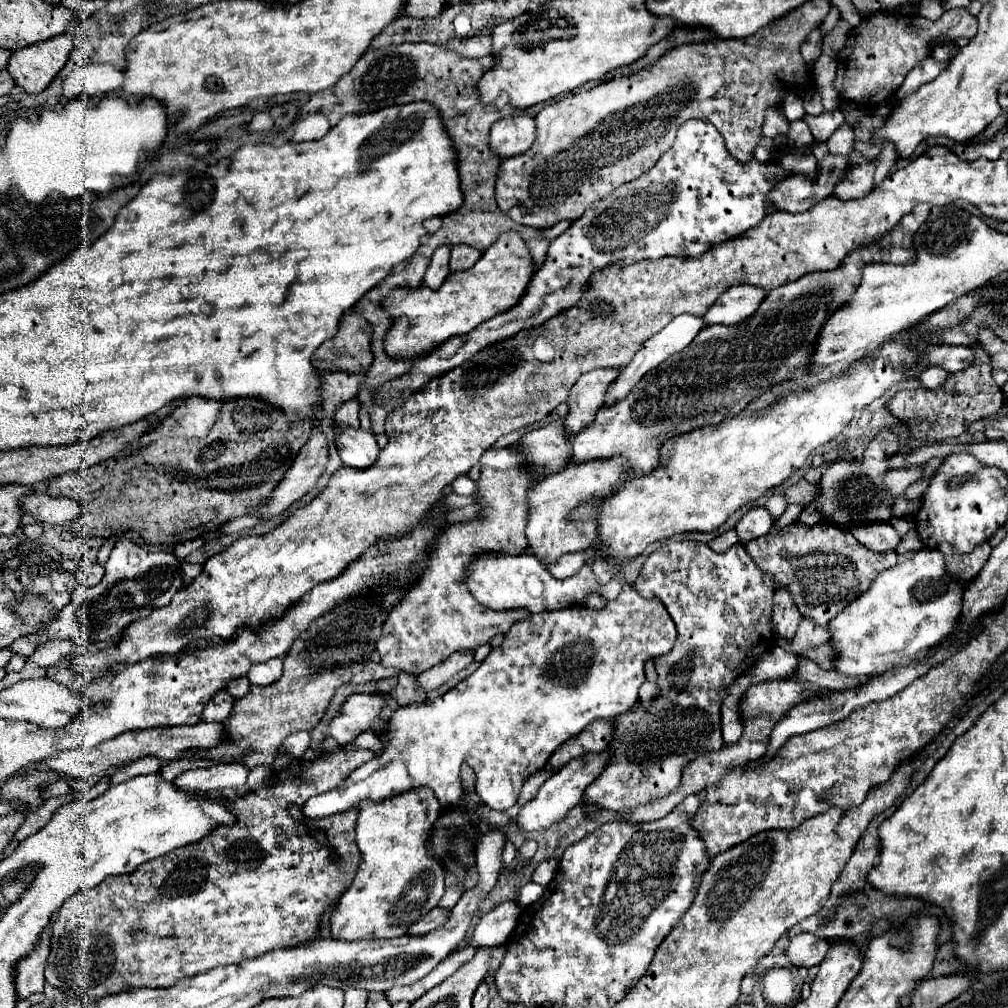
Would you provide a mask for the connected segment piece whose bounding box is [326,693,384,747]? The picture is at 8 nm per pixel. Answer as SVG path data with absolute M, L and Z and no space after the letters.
M376 693L350 695L338 709L336 717L326 723L326 733L334 737L342 747L348 745L358 733L370 729L370 723L384 707L384 699Z

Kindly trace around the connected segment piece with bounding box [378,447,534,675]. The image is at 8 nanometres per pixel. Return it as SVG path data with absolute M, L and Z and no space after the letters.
M508 447L500 451L488 449L482 459L482 475L478 479L480 499L484 505L484 519L474 523L454 523L440 535L436 551L432 551L432 563L422 575L420 583L404 597L404 603L392 609L388 615L382 637L378 641L378 653L384 667L394 667L412 675L418 675L458 649L480 647L494 635L506 633L516 619L526 619L531 613L527 609L492 611L480 605L462 583L464 567L476 553L504 551L518 555L526 549L524 525L526 525L526 493L534 485L532 475L524 469L522 457L512 453Z

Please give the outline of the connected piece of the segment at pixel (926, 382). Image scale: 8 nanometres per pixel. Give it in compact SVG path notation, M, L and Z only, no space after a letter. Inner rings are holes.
M933 366L920 373L917 380L927 389L935 389L946 381L946 377L948 377L948 371L946 369Z

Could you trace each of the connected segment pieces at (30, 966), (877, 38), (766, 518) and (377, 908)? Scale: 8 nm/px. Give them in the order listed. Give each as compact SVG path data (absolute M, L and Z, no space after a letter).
M44 931L34 949L16 961L14 965L14 989L18 999L28 999L34 993L42 993L44 967L50 953L50 933Z
M948 9L938 21L930 21L918 15L886 15L878 11L866 17L866 23L860 23L840 49L834 89L842 99L848 101L858 101L864 105L884 103L894 97L904 77L920 63L922 57L930 55L932 47L956 41L960 37L972 39L976 35L976 29L978 21L974 15L970 15L968 9Z
M754 507L750 509L738 523L736 523L736 533L740 543L748 543L756 539L758 535L766 535L774 525L774 517L764 509L764 507Z
M420 787L420 791L410 791L408 795L398 795L396 799L384 799L384 803L364 803L364 807L360 807L358 821L356 821L356 845L360 849L362 859L360 859L360 865L358 865L354 881L344 891L344 895L338 899L338 903L336 903L334 911L332 911L332 917L330 917L332 939L338 939L338 941L362 941L362 939L392 939L392 937L402 937L402 935L408 933L410 925L414 925L422 915L426 915L428 911L432 911L438 905L440 897L444 895L444 867L440 867L440 863L428 853L430 831L432 831L432 825L438 819L438 809L440 809L440 803L434 799L432 791L428 791L426 787Z

